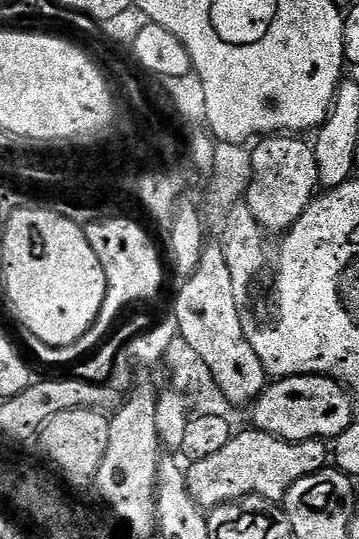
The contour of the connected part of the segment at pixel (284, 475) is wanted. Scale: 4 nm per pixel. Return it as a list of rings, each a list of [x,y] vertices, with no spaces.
[[[248,431],[234,434],[219,454],[194,460],[188,465],[185,474],[187,490],[202,510],[212,510],[248,496],[284,501],[285,495],[291,486],[295,486],[295,482],[299,482],[299,478],[320,472],[331,456],[323,440],[284,440],[266,432]]]

